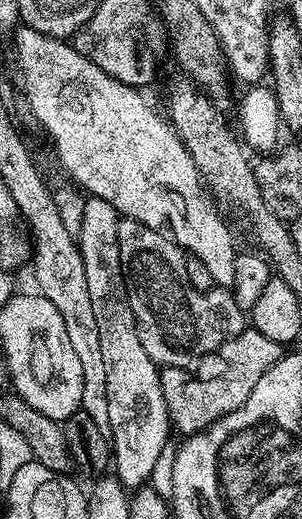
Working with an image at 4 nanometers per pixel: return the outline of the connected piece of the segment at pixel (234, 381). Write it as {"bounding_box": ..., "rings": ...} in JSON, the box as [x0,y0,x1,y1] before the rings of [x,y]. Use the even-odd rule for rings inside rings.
{"bounding_box":[161,327,285,435],"rings":[[[246,327],[237,337],[232,337],[226,343],[222,343],[222,347],[201,357],[195,366],[196,373],[188,373],[192,371],[178,365],[161,368],[162,395],[166,399],[166,407],[169,409],[168,420],[171,428],[175,432],[177,429],[178,432],[184,433],[183,435],[200,433],[216,422],[219,417],[225,417],[230,411],[242,407],[242,403],[250,395],[250,391],[257,385],[258,379],[262,379],[262,375],[266,375],[266,371],[270,371],[270,367],[274,367],[274,363],[282,360],[285,352],[285,346],[274,343],[274,339],[266,339],[266,335],[262,335],[256,329]]]}

